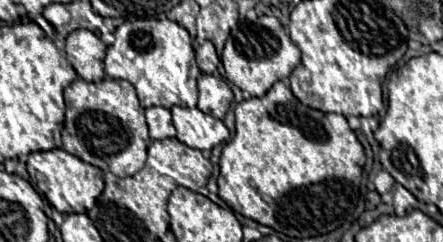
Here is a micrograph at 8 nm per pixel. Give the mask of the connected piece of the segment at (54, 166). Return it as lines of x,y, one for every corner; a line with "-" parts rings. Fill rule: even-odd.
55,148
55,150
47,150
47,152
33,152
29,154
27,160
27,172
29,172
29,182
33,184
33,188
41,194
45,194
45,198
61,212
61,214
73,214
73,212
89,212
99,194
103,192
105,184
103,184
103,172
91,164
85,164
83,160
79,160
77,156

